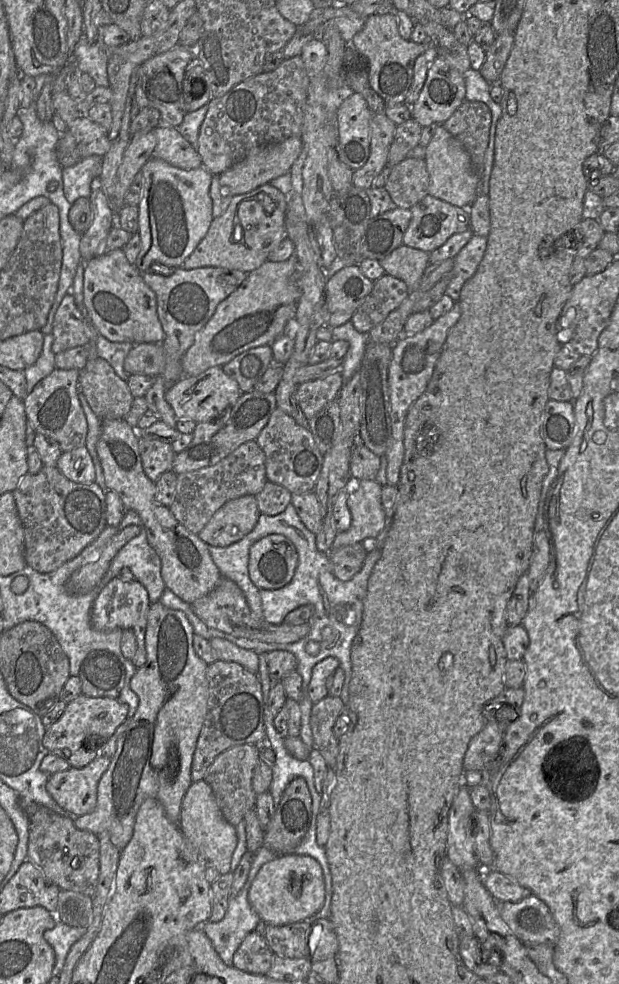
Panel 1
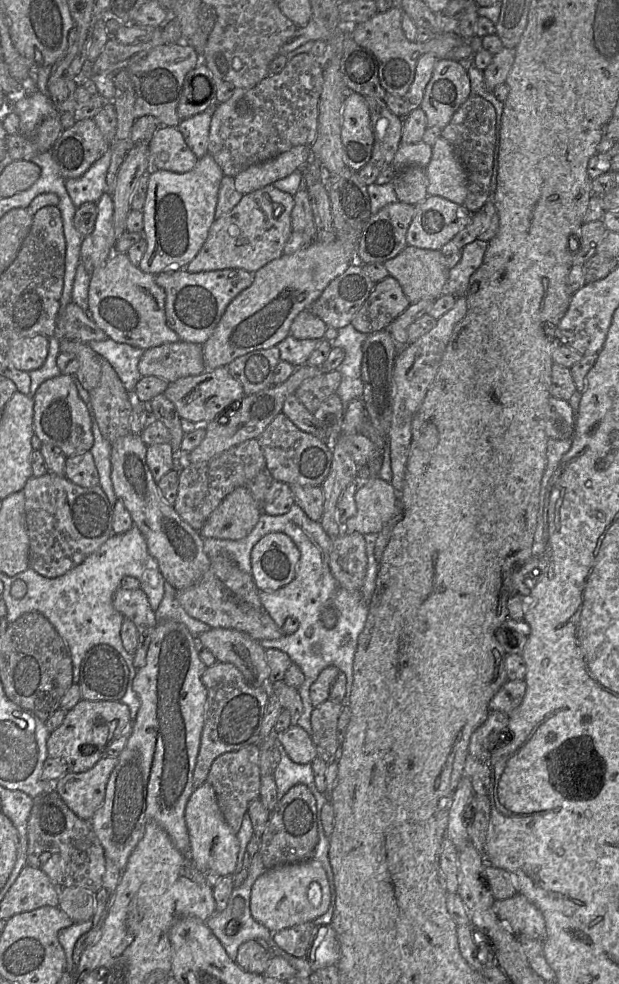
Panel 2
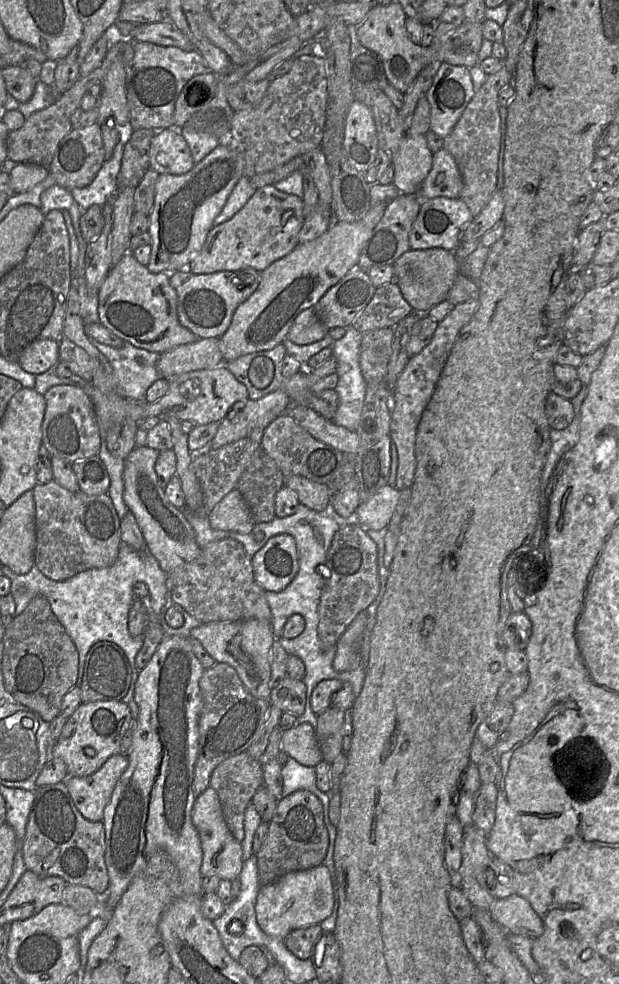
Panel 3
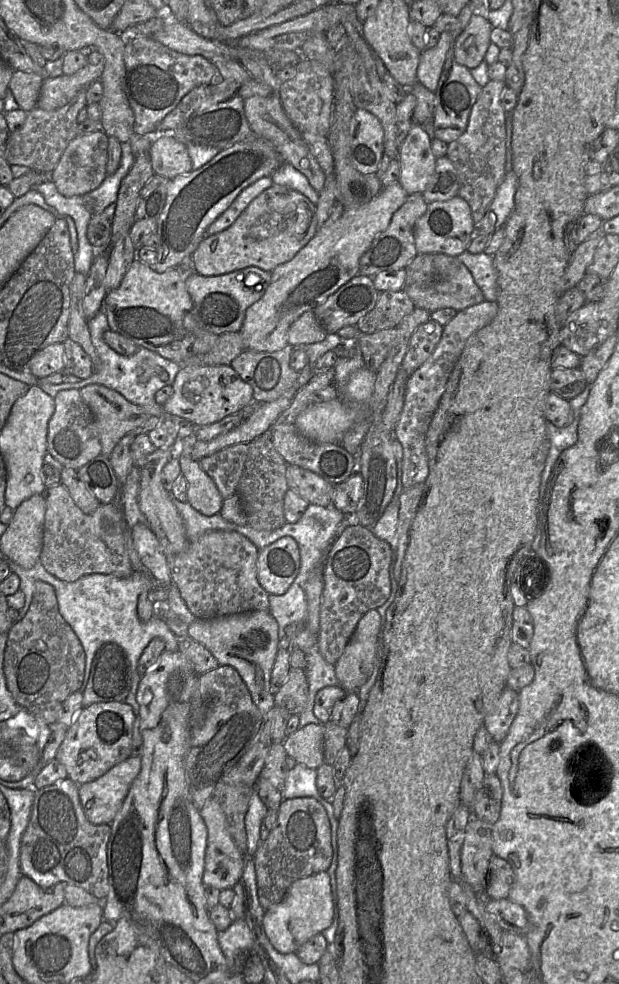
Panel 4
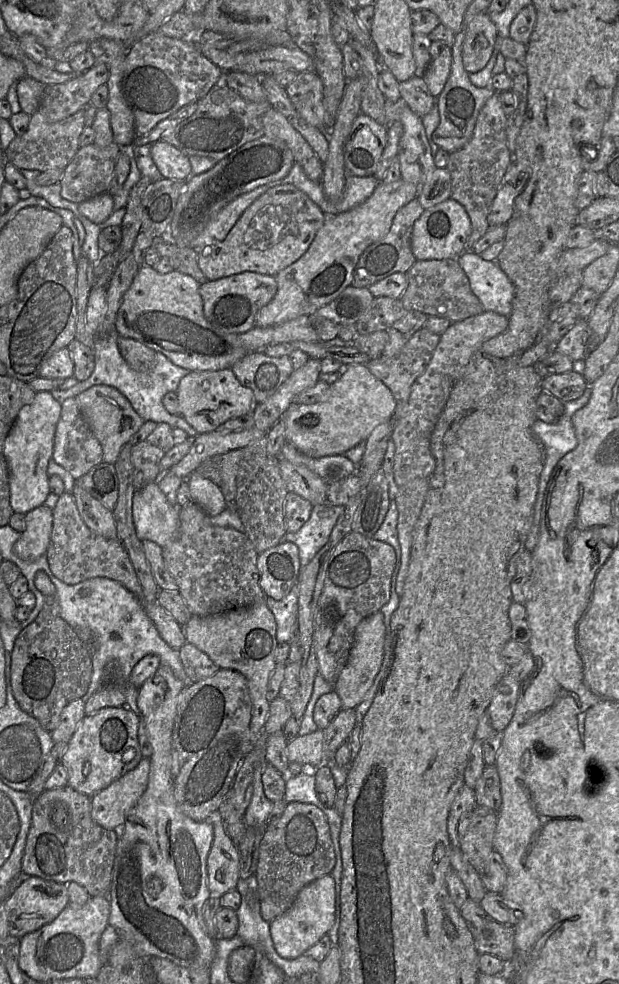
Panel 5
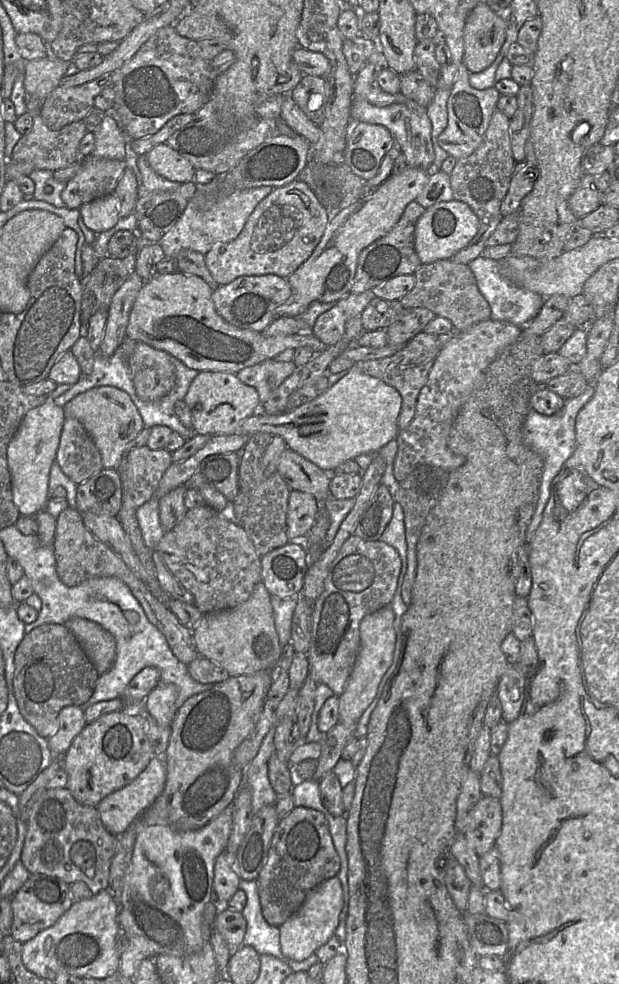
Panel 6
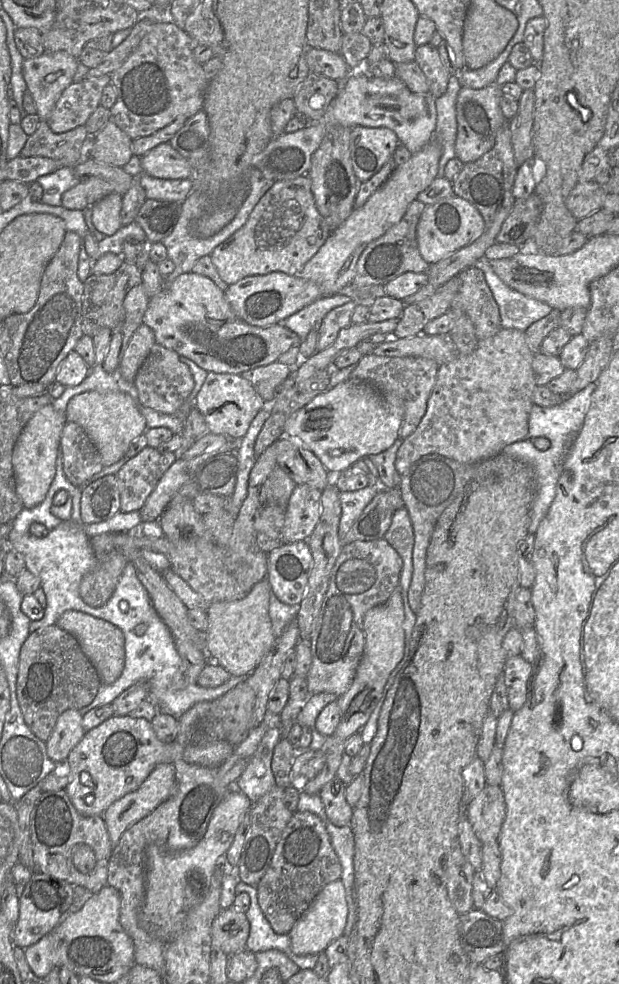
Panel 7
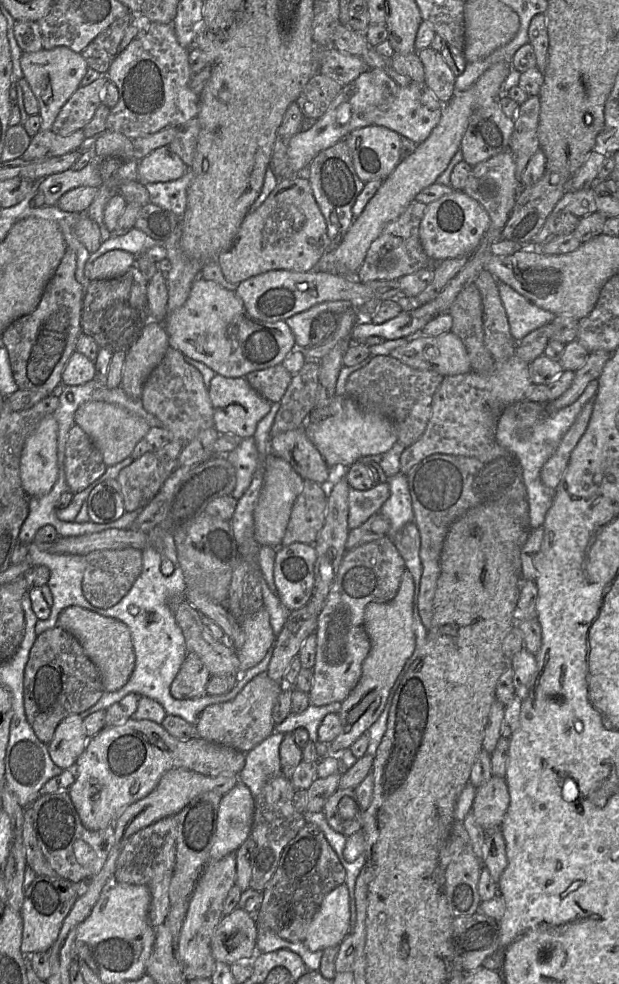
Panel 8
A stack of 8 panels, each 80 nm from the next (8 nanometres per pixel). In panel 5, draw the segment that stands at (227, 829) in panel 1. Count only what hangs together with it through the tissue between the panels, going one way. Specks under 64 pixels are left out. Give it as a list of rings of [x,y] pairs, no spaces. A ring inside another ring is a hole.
[[[218,811],[207,821],[213,826],[213,842],[207,857],[208,888],[212,894],[221,897],[236,889],[240,879],[239,852]]]

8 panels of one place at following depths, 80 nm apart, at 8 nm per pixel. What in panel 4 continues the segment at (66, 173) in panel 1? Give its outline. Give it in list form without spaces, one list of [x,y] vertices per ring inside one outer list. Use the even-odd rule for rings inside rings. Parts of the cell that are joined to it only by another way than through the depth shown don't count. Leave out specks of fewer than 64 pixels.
[[[121,143],[122,157],[120,166],[112,175],[107,175],[102,184],[90,193],[82,196],[85,207],[91,215],[102,213],[108,206],[115,204],[119,187],[134,162],[130,143]]]

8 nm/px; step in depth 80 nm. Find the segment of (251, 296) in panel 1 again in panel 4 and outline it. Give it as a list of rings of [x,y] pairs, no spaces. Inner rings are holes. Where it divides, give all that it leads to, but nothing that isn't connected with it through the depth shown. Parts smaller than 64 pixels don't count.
[[[399,182],[383,186],[366,204],[344,210],[338,219],[318,228],[314,237],[291,260],[272,270],[263,296],[245,313],[239,331],[245,351],[275,352],[288,345],[287,334],[291,324],[358,274],[361,256],[375,236],[387,229],[393,214],[405,203],[408,195]]]

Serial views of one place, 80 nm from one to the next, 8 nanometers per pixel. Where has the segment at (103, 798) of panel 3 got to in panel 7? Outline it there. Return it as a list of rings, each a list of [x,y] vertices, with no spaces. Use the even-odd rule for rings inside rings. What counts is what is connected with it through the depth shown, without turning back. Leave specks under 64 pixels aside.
[[[172,764],[157,765],[141,786],[112,803],[103,813],[112,847],[124,832],[168,800],[176,788]]]

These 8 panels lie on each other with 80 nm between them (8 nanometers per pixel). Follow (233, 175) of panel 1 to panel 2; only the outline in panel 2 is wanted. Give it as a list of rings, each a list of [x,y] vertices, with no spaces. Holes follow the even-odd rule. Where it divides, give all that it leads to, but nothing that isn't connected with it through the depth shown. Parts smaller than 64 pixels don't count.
[[[295,146],[268,161],[254,164],[234,177],[235,188],[243,195],[252,193],[301,170],[311,156],[311,148]]]

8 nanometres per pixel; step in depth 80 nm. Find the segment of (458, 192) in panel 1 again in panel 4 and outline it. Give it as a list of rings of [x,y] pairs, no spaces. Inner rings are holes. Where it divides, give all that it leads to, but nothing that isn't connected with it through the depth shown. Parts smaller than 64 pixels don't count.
[[[448,158],[436,159],[434,174],[421,193],[427,204],[435,201],[446,201],[458,195],[459,180],[456,169]]]

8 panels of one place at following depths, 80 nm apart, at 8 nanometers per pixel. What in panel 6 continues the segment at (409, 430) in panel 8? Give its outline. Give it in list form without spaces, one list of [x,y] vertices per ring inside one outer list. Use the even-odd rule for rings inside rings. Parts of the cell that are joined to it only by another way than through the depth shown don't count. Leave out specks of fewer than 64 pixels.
[[[422,331],[391,356],[354,362],[363,372],[394,387],[401,395],[402,407],[398,417],[399,431],[407,428],[414,418],[418,395],[422,387],[427,383],[429,371],[441,348],[442,339],[444,338]]]

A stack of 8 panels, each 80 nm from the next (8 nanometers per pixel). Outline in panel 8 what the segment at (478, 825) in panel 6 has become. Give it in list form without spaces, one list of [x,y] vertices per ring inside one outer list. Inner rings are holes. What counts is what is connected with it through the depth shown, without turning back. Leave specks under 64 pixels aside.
[[[491,776],[486,783],[476,788],[471,813],[484,830],[491,831],[501,828],[509,802],[506,780]]]

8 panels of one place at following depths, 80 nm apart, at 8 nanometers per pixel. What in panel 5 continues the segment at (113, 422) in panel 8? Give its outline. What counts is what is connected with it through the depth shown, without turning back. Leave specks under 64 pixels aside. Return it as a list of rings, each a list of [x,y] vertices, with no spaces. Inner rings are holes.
[[[94,385],[75,399],[81,415],[102,447],[103,461],[115,464],[123,446],[145,421],[134,410],[129,400],[118,389],[109,385]]]

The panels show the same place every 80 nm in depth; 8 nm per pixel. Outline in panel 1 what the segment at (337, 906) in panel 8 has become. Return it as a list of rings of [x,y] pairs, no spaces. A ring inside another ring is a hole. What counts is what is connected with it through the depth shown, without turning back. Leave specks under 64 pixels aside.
[[[287,854],[266,862],[249,889],[248,900],[260,919],[281,926],[304,921],[316,914],[325,900],[325,884],[320,864],[307,855]]]

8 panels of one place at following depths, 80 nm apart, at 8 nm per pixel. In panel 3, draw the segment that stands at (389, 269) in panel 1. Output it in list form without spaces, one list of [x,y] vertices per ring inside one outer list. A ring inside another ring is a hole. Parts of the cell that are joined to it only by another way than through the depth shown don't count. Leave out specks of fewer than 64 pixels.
[[[443,248],[410,249],[403,253],[393,264],[395,282],[402,295],[411,305],[413,312],[427,315],[435,305],[446,300],[459,271],[459,262],[454,252]]]

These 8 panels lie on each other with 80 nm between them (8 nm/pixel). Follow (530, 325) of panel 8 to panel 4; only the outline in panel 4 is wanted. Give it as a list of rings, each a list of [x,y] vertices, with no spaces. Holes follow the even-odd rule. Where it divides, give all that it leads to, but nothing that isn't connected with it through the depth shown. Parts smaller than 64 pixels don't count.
[[[464,251],[457,258],[470,271],[474,282],[482,291],[485,301],[496,302],[498,298],[498,273],[494,266],[493,256],[484,252],[472,254]]]

